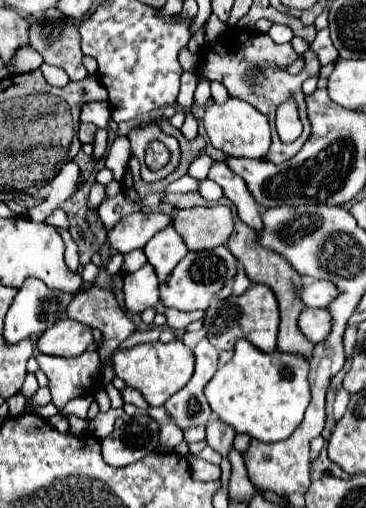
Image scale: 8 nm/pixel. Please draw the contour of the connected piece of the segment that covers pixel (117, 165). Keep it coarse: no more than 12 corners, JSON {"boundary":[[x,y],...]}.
{"boundary":[[118,136],[105,162],[115,180],[122,180],[129,158],[130,141]]}

